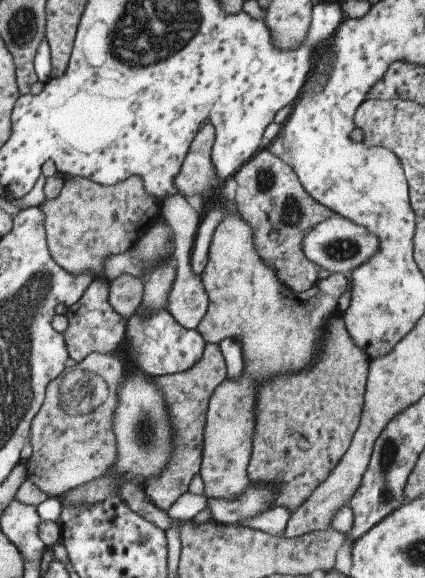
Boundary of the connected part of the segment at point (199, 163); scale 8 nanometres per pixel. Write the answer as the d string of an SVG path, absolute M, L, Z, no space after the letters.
M211 123L203 124L190 146L180 173L174 178L177 192L186 198L192 196L204 198L204 192L209 197L220 194L222 183L216 176L216 168L212 162L214 142L216 128Z

